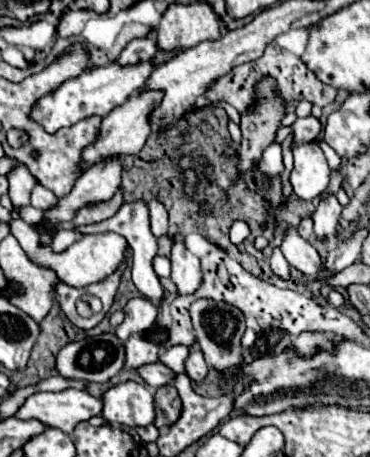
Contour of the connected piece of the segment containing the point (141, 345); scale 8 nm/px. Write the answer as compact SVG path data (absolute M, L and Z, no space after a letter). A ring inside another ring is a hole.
M134 335L124 343L126 349L126 361L124 361L124 369L138 369L142 365L148 363L156 363L158 361L158 345Z

